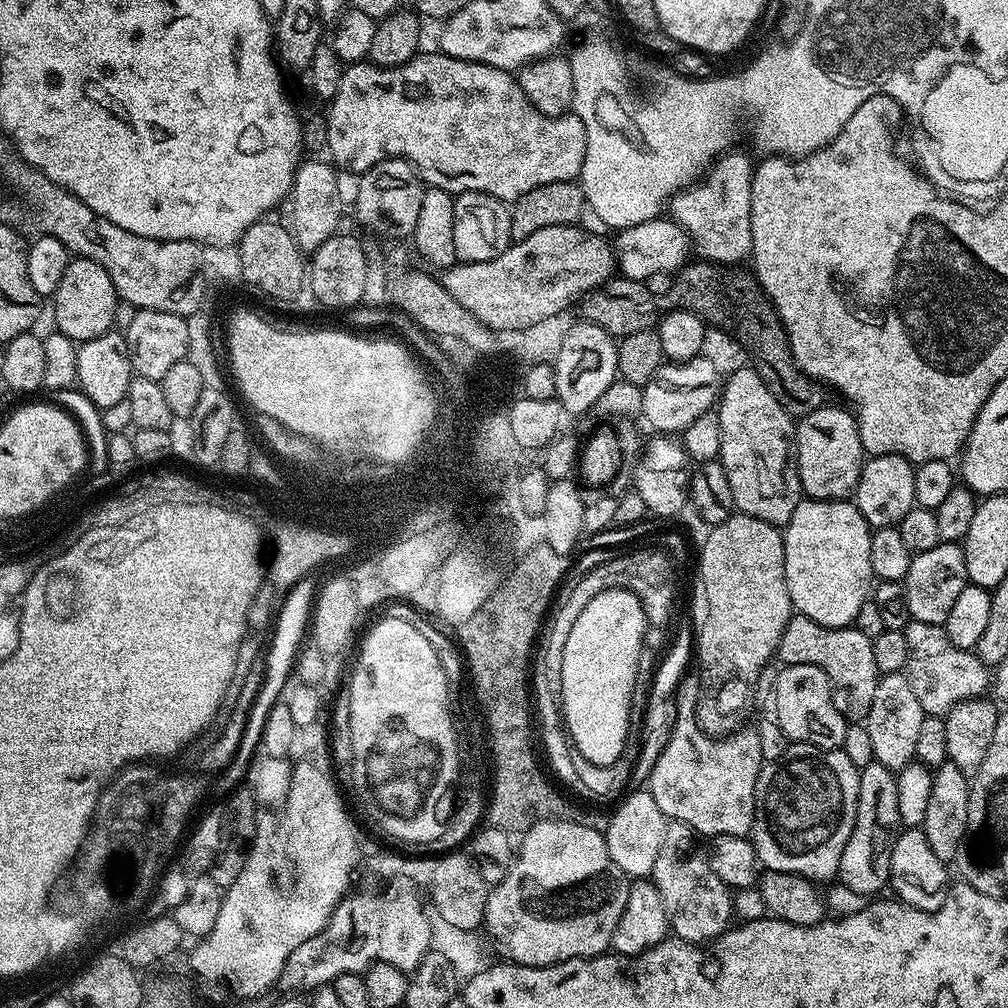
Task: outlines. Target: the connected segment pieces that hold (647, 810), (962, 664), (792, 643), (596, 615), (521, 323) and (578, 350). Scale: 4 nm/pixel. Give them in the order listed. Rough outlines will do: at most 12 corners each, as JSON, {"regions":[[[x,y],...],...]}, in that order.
{"regions":[[[629,791],[604,841],[625,876],[648,878],[670,821],[651,792]],[[909,619],[906,675],[925,714],[989,691],[989,665]],[[793,615],[781,665],[826,670],[838,710],[867,718],[882,673],[873,637]],[[625,588],[566,638],[562,724],[591,764],[628,737],[646,617]],[[546,226],[440,285],[492,331],[569,311],[614,275],[613,245]],[[573,323],[554,367],[555,399],[580,416],[618,373],[617,341]]]}

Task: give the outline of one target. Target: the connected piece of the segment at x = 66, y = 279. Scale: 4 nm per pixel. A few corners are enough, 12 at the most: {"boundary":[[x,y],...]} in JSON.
{"boundary":[[69,259],[51,304],[55,331],[113,331],[118,305],[98,262]]}

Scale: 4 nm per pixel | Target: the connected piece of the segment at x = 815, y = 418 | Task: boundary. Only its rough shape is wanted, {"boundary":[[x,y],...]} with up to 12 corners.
{"boundary":[[855,415],[799,417],[800,491],[848,500],[866,453]]}

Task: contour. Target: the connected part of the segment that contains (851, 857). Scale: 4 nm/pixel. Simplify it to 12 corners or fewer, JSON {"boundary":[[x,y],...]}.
{"boundary":[[860,769],[856,825],[839,883],[872,898],[892,879],[893,837],[880,796],[898,794],[896,772]]}

